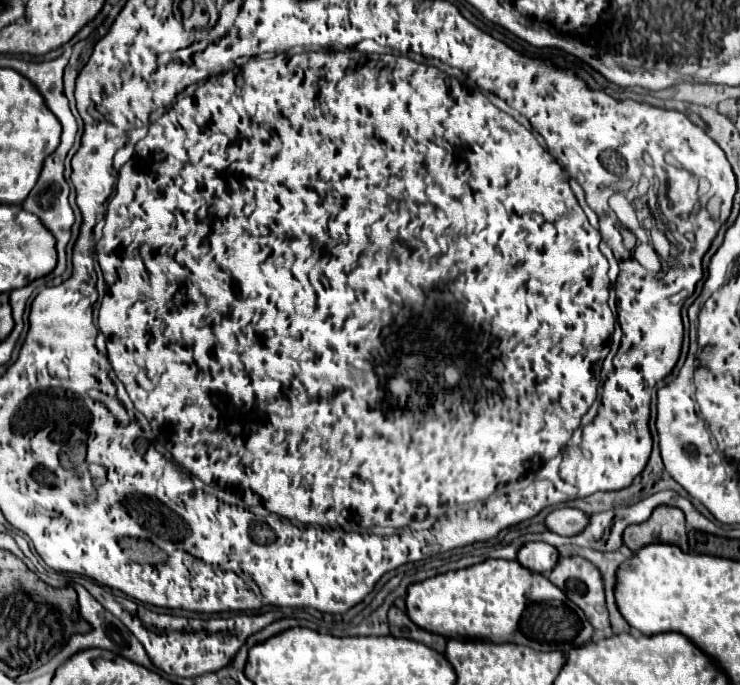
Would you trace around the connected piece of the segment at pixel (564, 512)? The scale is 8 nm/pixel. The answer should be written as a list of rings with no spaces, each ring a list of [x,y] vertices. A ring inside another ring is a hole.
[[[558,508],[552,510],[546,518],[546,526],[560,536],[580,534],[590,524],[590,516],[578,508]]]

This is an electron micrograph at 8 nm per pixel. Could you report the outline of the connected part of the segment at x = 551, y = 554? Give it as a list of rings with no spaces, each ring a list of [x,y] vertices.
[[[528,542],[518,550],[516,560],[524,568],[542,574],[542,572],[548,572],[556,566],[556,562],[560,560],[560,554],[554,546],[550,546],[546,542]]]

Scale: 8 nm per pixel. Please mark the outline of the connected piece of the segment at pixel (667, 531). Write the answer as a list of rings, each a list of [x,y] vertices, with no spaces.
[[[658,506],[646,522],[632,524],[624,532],[624,544],[632,552],[652,542],[674,544],[682,552],[688,552],[688,538],[682,510],[672,506]]]

